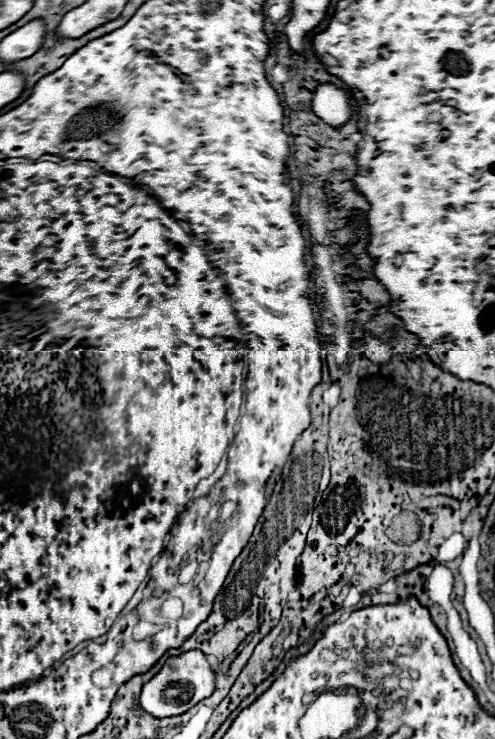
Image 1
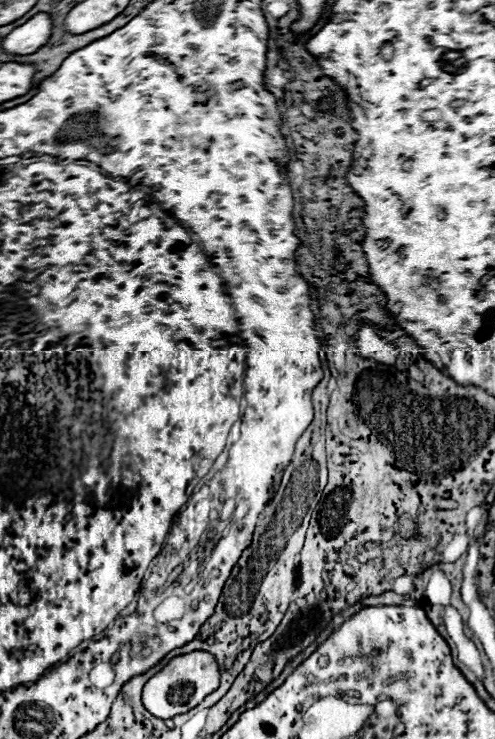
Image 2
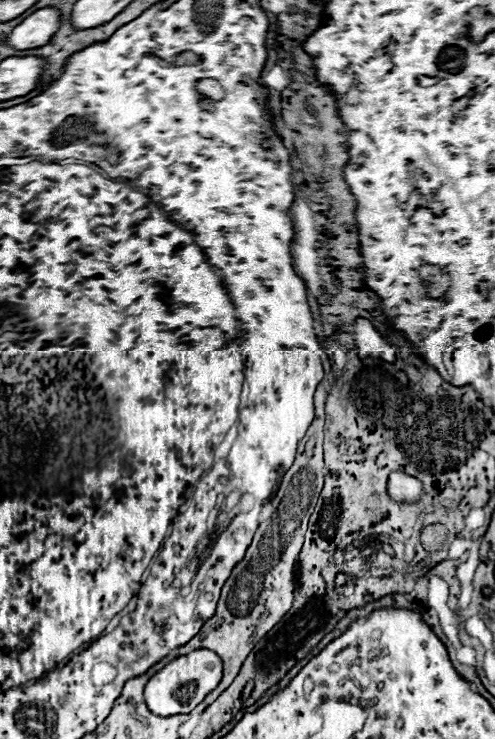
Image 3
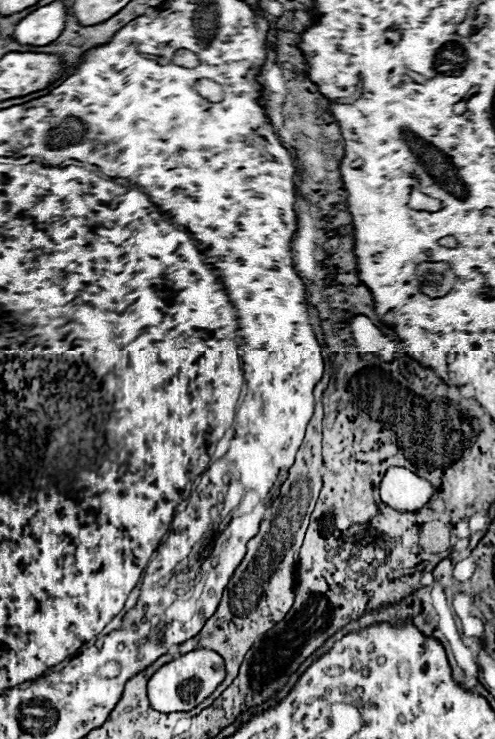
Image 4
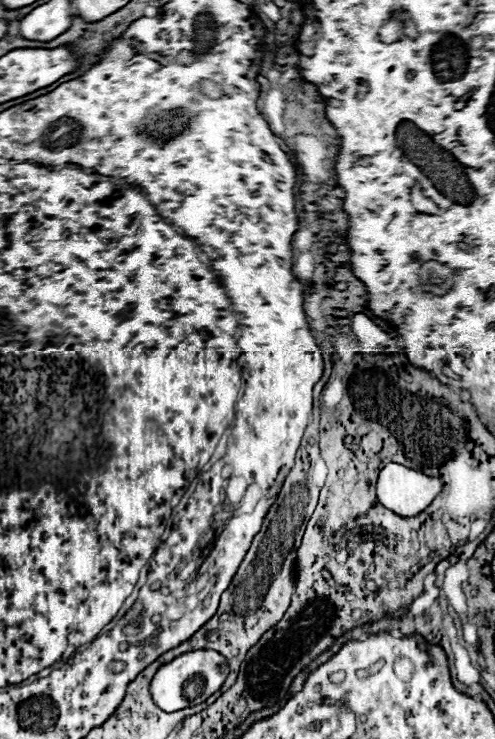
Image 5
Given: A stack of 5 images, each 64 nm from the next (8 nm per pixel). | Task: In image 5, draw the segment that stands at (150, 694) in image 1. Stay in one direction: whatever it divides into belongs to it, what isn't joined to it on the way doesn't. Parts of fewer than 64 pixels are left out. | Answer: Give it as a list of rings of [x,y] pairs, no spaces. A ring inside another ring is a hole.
[[[192,650],[192,652],[180,654],[172,662],[164,664],[152,678],[150,692],[160,710],[176,712],[176,710],[188,708],[188,706],[202,704],[206,698],[210,698],[214,692],[218,692],[222,688],[228,674],[230,674],[230,668],[222,654],[218,654],[214,650]]]

